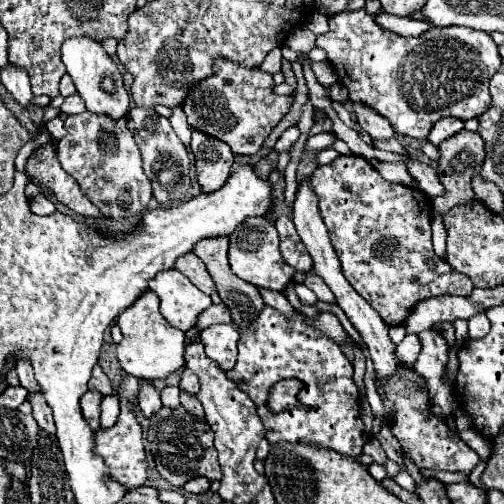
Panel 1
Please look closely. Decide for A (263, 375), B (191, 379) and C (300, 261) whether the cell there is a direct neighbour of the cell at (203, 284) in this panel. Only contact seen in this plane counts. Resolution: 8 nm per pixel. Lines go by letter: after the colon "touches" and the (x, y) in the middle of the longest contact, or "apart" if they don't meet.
A: apart
B: apart
C: apart

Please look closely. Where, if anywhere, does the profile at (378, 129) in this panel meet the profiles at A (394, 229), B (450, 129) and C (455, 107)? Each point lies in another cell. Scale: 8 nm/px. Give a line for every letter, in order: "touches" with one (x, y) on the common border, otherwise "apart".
A: apart
B: apart
C: touches (378, 112)

